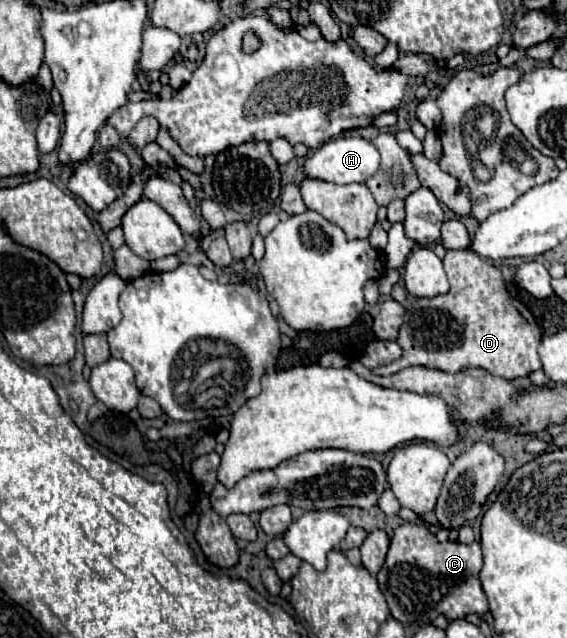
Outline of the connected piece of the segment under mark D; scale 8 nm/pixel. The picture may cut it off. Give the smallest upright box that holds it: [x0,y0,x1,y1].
[376,250,542,380]

